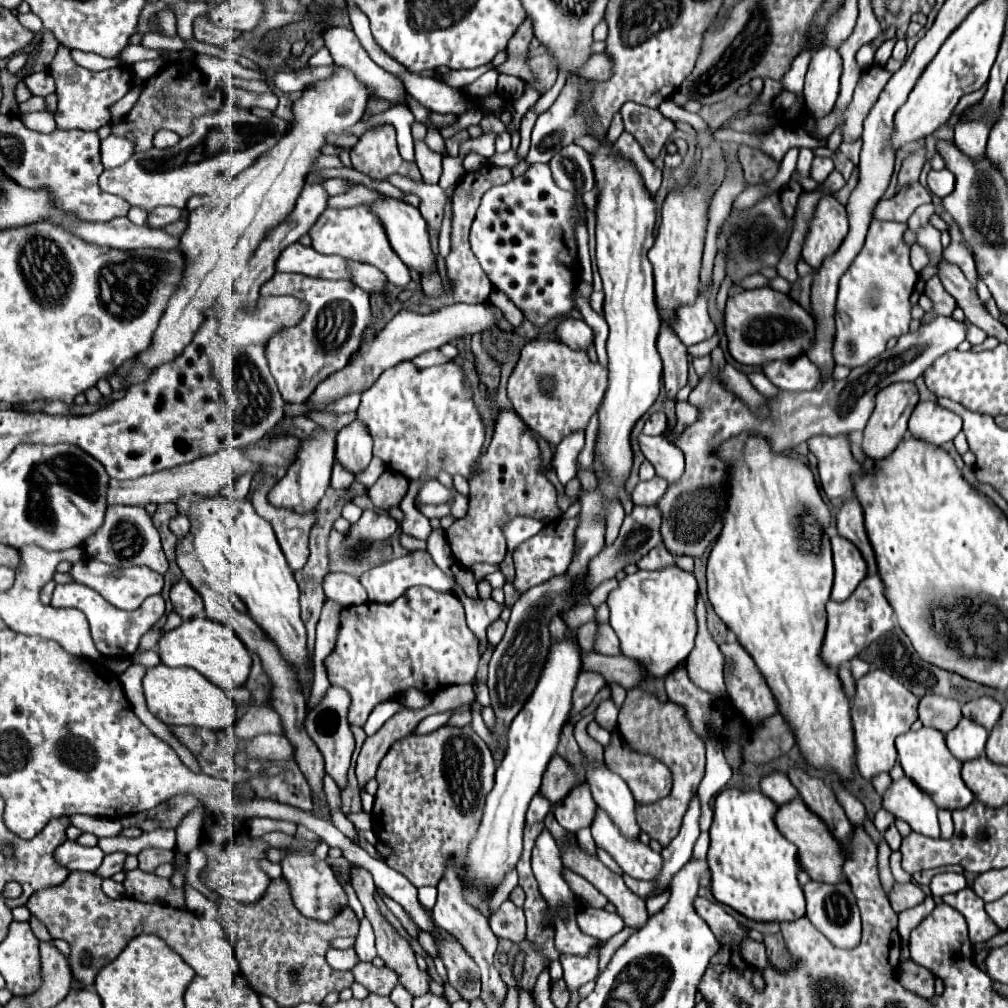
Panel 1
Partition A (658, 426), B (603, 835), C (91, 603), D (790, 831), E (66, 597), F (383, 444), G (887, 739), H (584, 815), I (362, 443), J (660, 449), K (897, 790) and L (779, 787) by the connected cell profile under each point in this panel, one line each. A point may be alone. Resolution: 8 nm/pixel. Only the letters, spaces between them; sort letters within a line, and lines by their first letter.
A
B
C E
D
F
G
H
I
J
K
L

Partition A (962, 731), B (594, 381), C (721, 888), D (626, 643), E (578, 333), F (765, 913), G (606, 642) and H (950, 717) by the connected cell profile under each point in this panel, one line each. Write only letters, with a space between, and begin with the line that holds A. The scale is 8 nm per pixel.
A
B
C F
D
E
G
H

